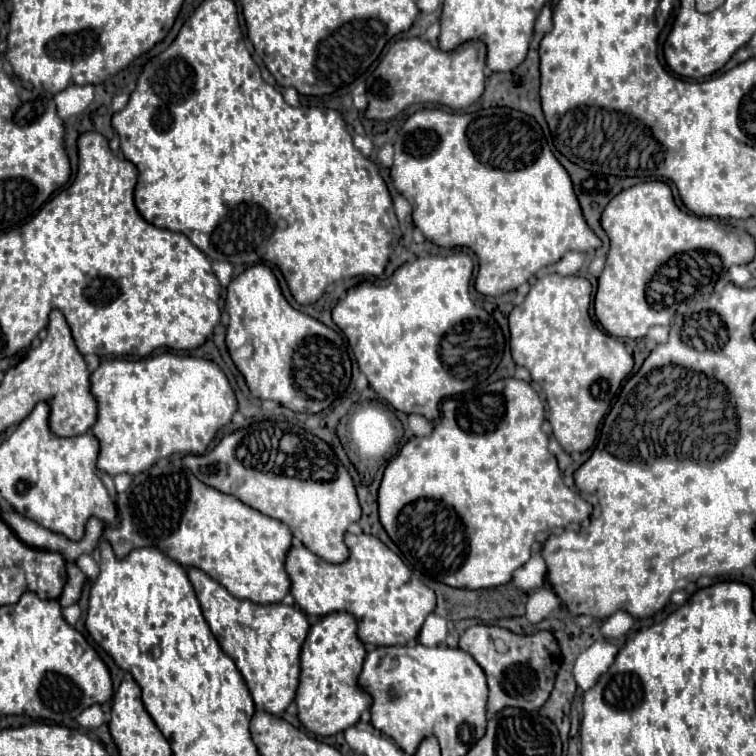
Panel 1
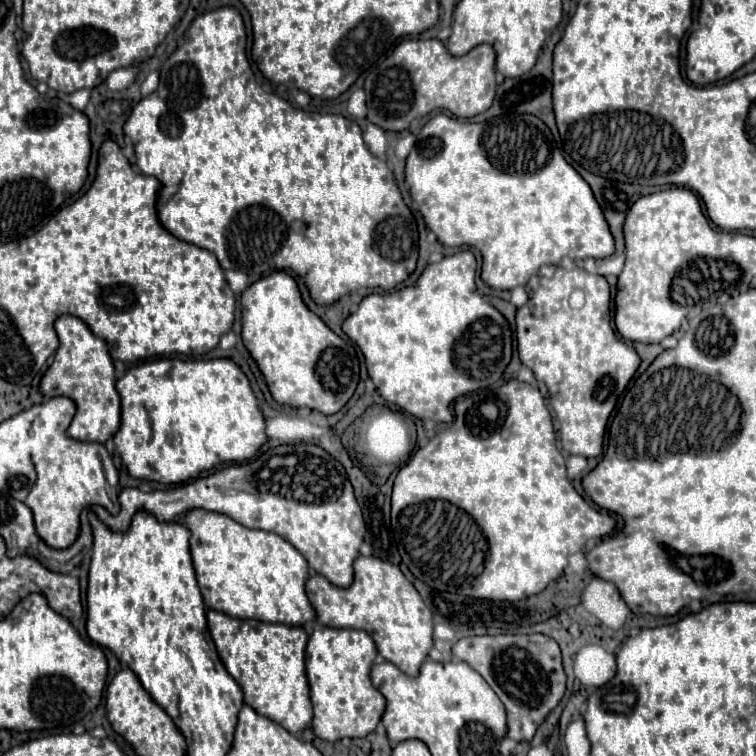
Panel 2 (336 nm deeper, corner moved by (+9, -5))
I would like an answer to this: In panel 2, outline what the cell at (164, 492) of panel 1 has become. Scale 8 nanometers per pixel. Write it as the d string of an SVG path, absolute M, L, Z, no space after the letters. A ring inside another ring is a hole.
M185 512L177 522L185 524L191 532L191 554L197 572L197 582L207 608L229 614L233 618L251 618L259 622L279 622L287 626L305 626L315 620L315 610L307 598L305 582L309 578L307 560L281 536L265 530L251 530L235 520L215 512Z

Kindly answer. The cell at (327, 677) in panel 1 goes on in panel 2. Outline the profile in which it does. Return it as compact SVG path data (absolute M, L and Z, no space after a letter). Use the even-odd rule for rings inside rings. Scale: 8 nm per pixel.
M315 626L307 644L307 678L313 702L313 732L329 742L349 738L363 738L375 730L383 712L385 696L373 688L369 672L377 658L373 638L363 630Z

